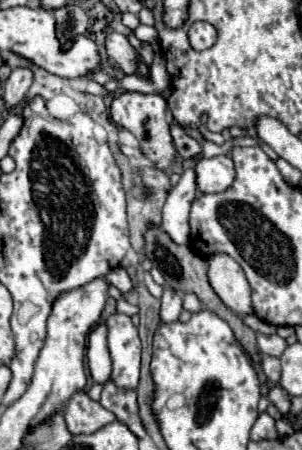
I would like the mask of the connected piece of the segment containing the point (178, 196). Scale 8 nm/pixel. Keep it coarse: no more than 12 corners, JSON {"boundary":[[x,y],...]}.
{"boundary":[[185,170],[169,190],[161,230],[175,244],[189,244],[189,208],[195,172]]}

